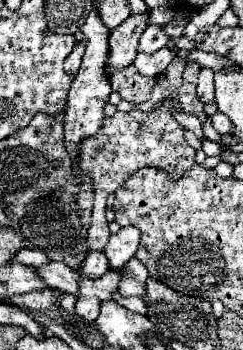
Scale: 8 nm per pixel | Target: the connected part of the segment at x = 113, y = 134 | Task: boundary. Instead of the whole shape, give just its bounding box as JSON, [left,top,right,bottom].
[78,100,194,250]

